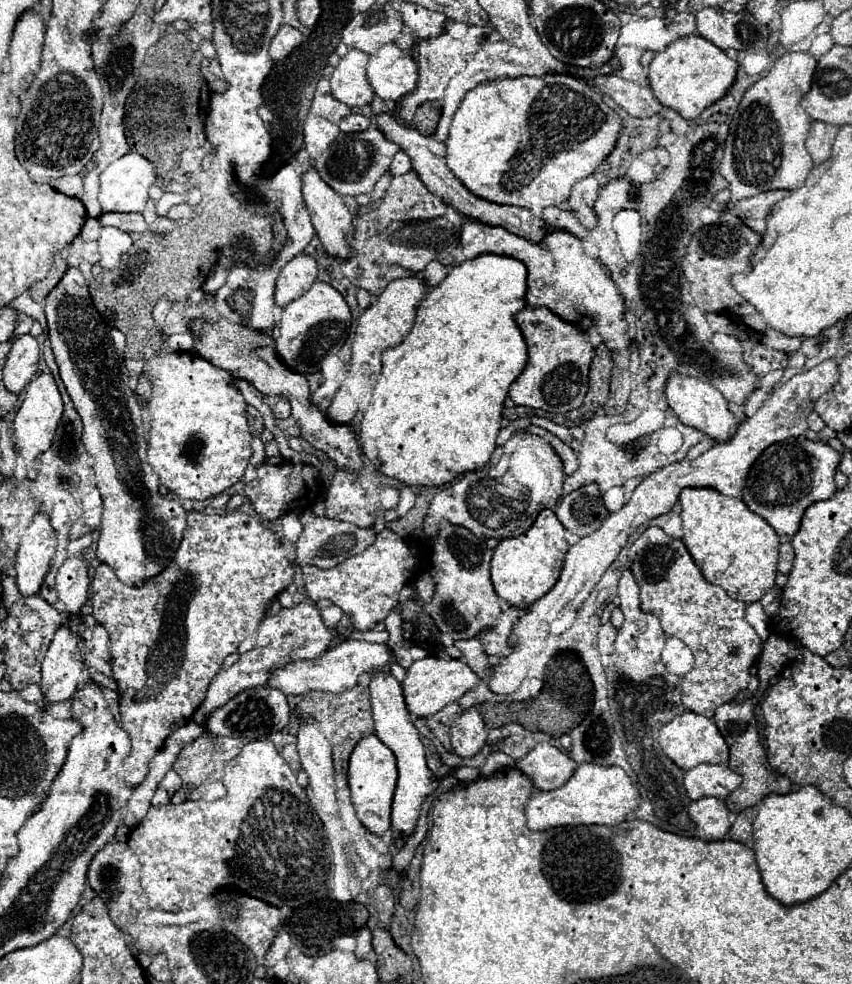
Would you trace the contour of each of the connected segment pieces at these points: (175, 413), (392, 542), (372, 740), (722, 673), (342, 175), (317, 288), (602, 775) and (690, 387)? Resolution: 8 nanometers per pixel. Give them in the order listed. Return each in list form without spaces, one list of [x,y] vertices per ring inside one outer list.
[[[194,351],[168,353],[160,365],[154,381],[154,395],[146,407],[154,407],[150,411],[150,431],[146,435],[150,443],[148,463],[158,473],[160,483],[178,499],[216,497],[244,477],[244,469],[250,465],[252,457],[252,435],[246,419],[246,401],[228,371],[212,365]]]
[[[384,529],[376,535],[376,541],[368,549],[364,549],[364,553],[352,555],[350,559],[342,561],[332,569],[306,565],[302,567],[302,577],[312,601],[328,597],[350,617],[356,629],[370,631],[378,621],[384,621],[386,615],[400,605],[398,593],[408,581],[410,567],[412,559],[406,543],[394,531]]]
[[[368,735],[352,751],[348,775],[350,775],[348,785],[352,793],[352,803],[356,807],[358,819],[374,835],[384,835],[392,827],[390,811],[392,811],[392,795],[394,795],[396,779],[398,779],[398,767],[396,767],[394,753],[376,735]]]
[[[648,527],[630,545],[628,555],[630,555],[630,561],[632,561],[630,569],[634,573],[638,587],[640,587],[642,609],[648,611],[648,613],[654,613],[660,619],[664,633],[670,635],[670,637],[678,637],[694,653],[696,665],[692,667],[690,673],[686,673],[682,677],[682,705],[688,711],[694,711],[694,713],[700,713],[700,715],[712,719],[714,711],[720,705],[732,701],[738,691],[744,691],[748,687],[748,681],[752,677],[750,667],[762,651],[760,637],[756,635],[756,631],[744,619],[746,603],[728,597],[728,593],[722,587],[708,583],[704,579],[702,571],[698,569],[698,565],[694,563],[692,555],[688,553],[684,541],[668,537],[660,527]]]
[[[364,129],[350,135],[340,133],[314,167],[336,193],[354,197],[360,193],[370,193],[374,189],[374,183],[384,175],[384,171],[390,171],[390,161],[398,151],[400,147],[388,141],[380,129]]]
[[[316,281],[302,297],[288,303],[282,309],[282,319],[278,323],[278,339],[276,353],[284,359],[284,363],[298,373],[316,373],[320,369],[320,361],[334,349],[346,343],[350,333],[350,309],[344,297],[328,283]]]
[[[578,765],[572,777],[552,791],[538,791],[526,803],[526,825],[532,831],[548,831],[560,825],[618,825],[640,805],[638,789],[622,767]]]
[[[672,373],[668,377],[668,381],[666,381],[664,393],[668,397],[670,409],[674,411],[674,415],[684,425],[700,429],[702,433],[706,433],[714,441],[724,441],[724,439],[728,439],[734,433],[734,429],[738,425],[738,419],[728,409],[728,401],[712,385],[708,385],[708,383],[704,383],[704,381],[696,379],[696,377],[680,377],[678,373]]]

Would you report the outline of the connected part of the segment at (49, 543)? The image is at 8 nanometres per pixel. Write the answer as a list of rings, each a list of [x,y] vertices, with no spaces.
[[[38,513],[34,515],[14,559],[16,585],[22,595],[38,593],[54,551],[56,551],[56,531],[52,529],[48,515]]]

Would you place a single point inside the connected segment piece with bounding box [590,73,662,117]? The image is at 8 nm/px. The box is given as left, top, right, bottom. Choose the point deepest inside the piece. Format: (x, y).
(638, 101)

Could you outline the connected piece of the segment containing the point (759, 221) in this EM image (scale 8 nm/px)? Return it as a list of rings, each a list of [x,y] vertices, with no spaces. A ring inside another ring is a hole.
[[[762,191],[754,197],[742,199],[734,205],[734,213],[736,217],[740,217],[750,229],[754,229],[756,233],[764,233],[766,229],[766,215],[770,211],[772,205],[776,205],[780,199],[784,199],[788,195],[788,191]]]

